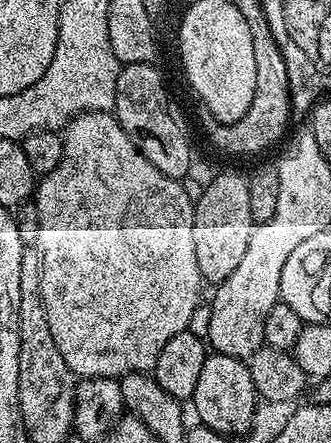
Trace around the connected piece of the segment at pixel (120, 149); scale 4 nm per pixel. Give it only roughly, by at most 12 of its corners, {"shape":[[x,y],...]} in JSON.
{"shape":[[115,113],[36,183],[80,378],[155,371],[202,304],[193,199]]}

